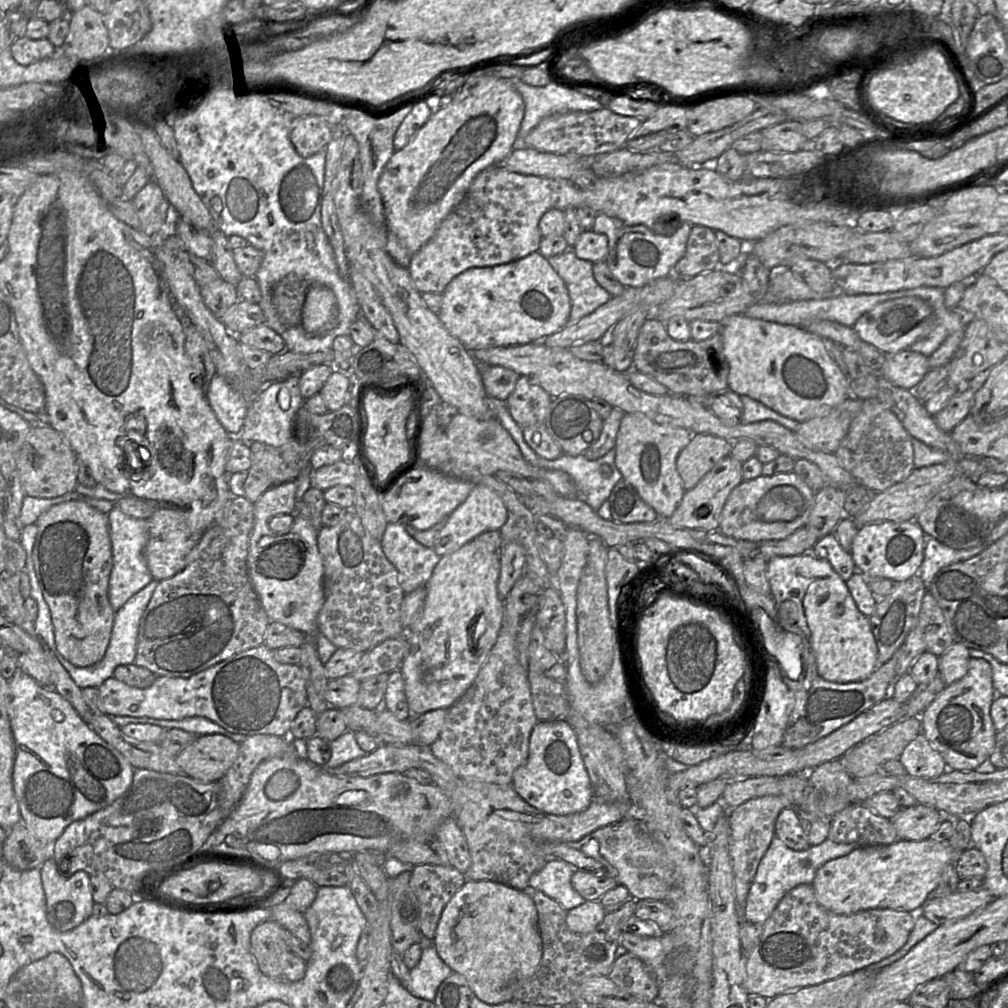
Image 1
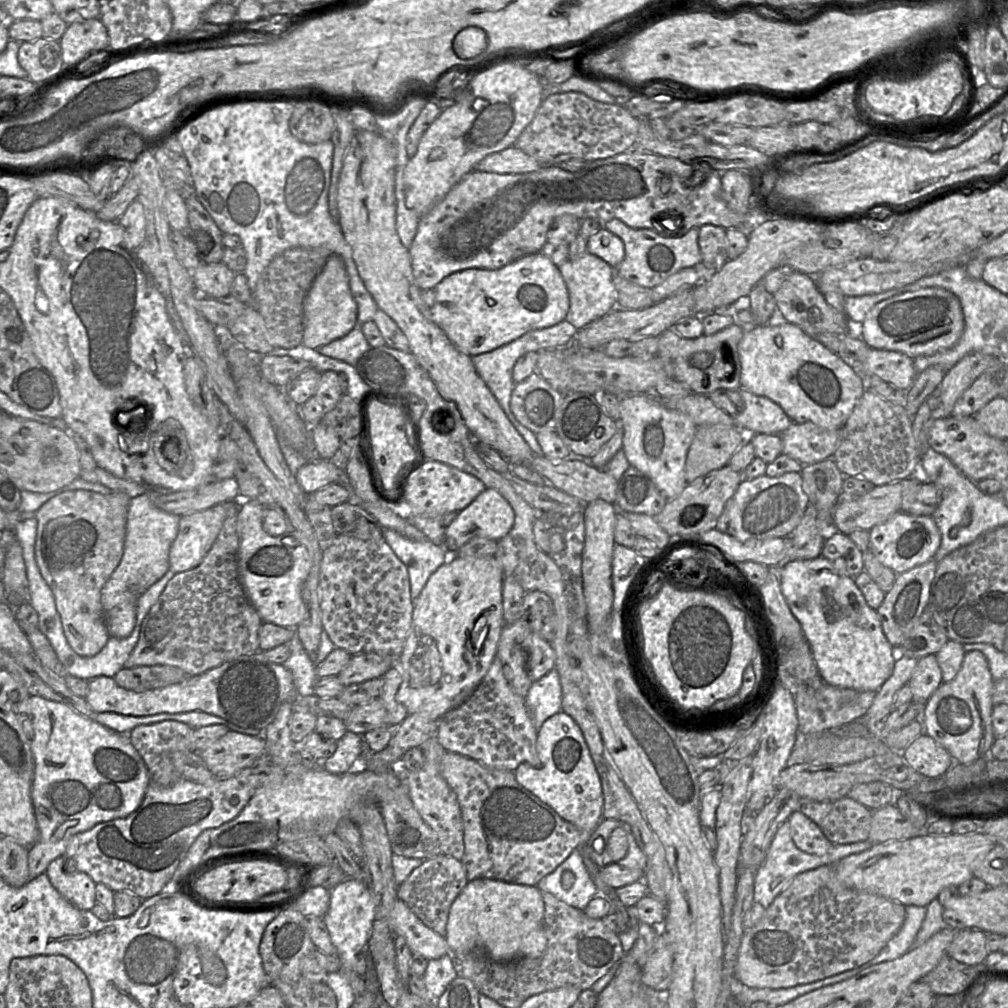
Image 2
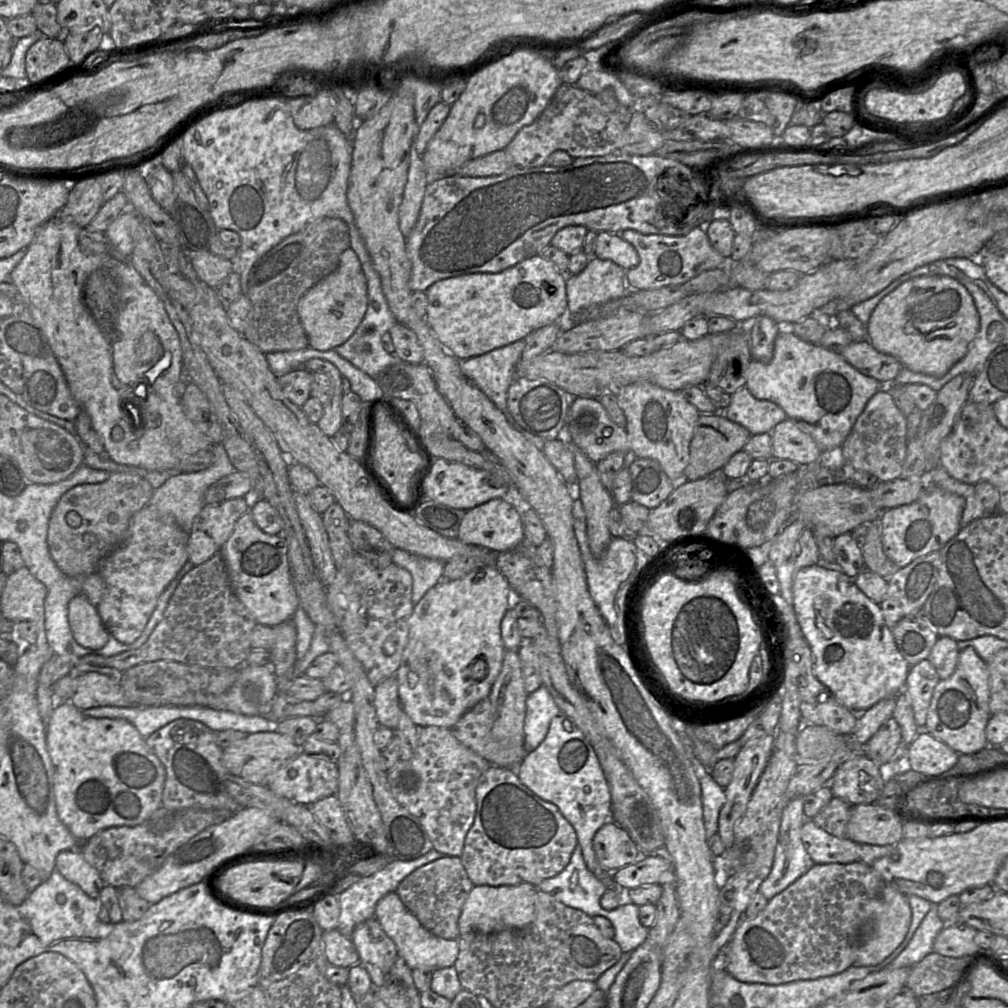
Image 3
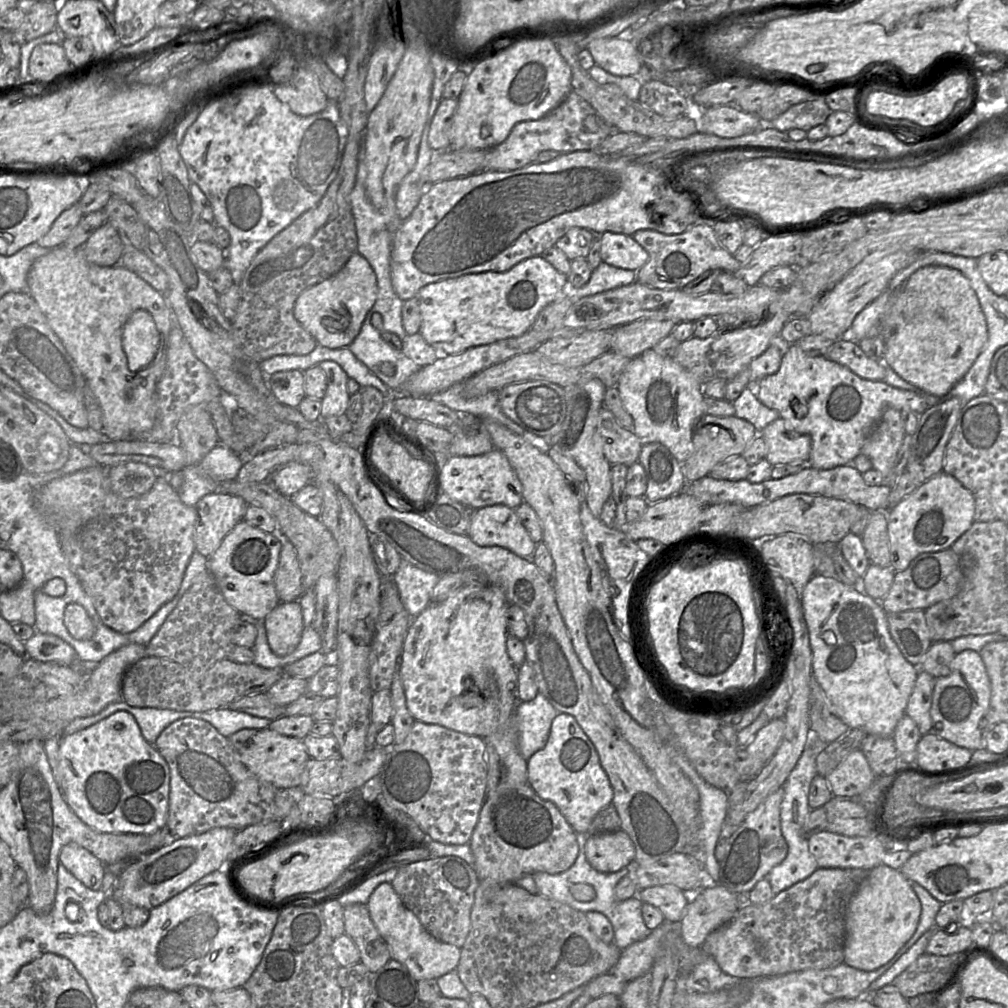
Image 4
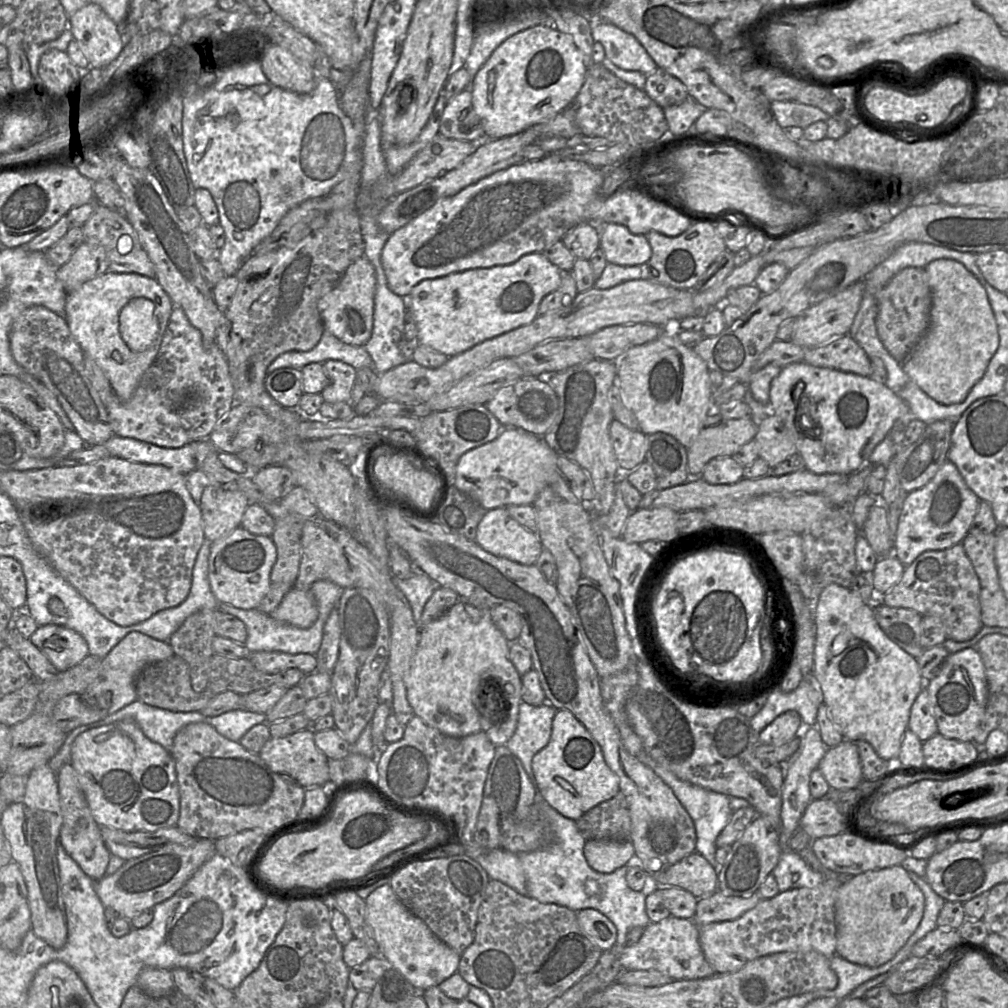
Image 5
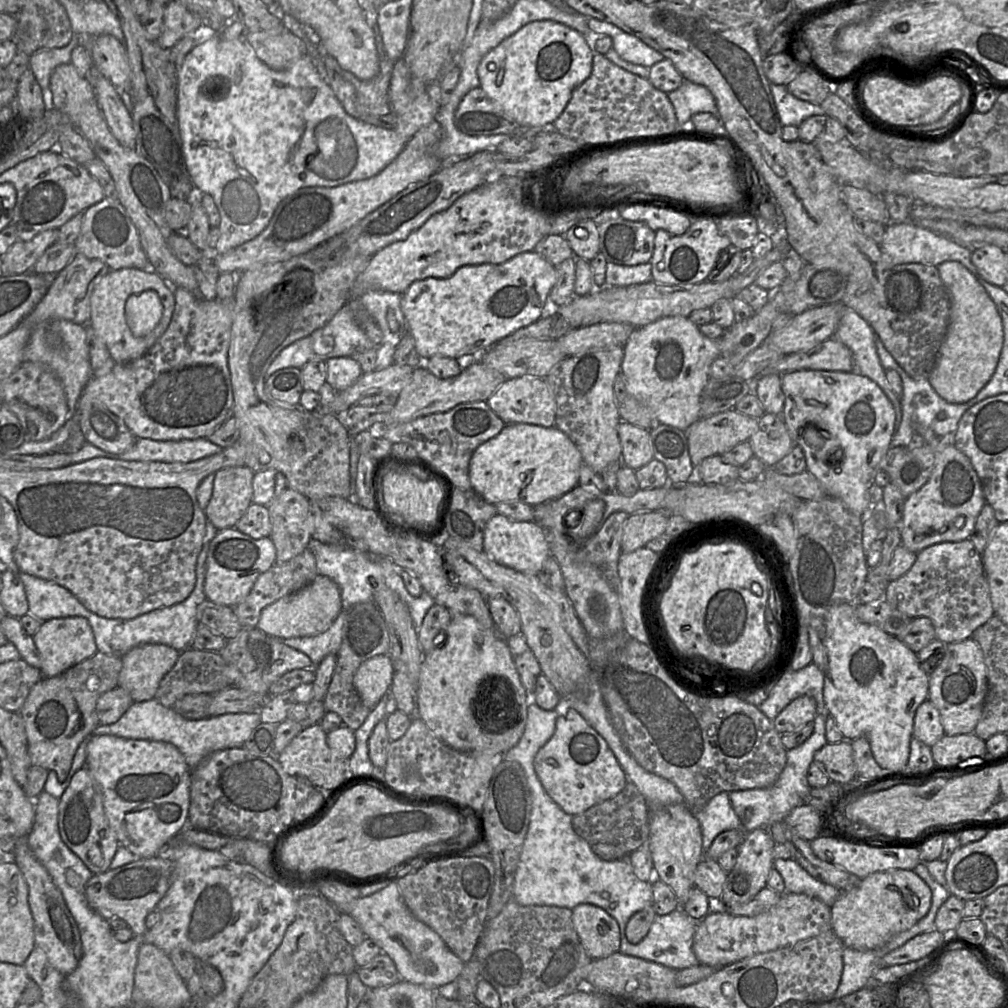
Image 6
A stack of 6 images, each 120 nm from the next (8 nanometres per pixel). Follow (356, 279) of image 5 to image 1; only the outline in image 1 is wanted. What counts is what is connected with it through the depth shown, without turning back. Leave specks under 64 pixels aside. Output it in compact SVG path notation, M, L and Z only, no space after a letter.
M311 284L302 310L304 330L324 335L339 323L339 307L334 292L322 284Z

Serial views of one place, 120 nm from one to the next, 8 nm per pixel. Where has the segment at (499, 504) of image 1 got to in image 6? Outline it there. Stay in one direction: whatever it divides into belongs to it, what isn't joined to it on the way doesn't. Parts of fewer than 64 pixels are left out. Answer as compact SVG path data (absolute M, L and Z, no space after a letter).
M499 513L486 524L483 546L484 552L497 563L527 574L537 574L550 556L547 532L538 523L514 521Z

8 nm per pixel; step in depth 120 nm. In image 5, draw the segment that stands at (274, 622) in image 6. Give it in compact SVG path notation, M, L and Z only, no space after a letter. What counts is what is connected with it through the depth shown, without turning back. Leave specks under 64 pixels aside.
M292 587L271 614L276 620L308 628L317 620L318 609L310 589L299 590Z

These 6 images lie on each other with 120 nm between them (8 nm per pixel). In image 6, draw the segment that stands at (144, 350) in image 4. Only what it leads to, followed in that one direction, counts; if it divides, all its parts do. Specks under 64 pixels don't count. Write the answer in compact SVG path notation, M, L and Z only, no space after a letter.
M153 290L132 294L125 304L125 318L132 334L143 337L153 331L163 314L163 305Z

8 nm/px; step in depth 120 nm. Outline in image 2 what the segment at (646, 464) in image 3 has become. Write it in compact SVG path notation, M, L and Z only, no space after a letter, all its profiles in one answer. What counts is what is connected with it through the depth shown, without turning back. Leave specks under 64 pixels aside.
M630 466L618 481L613 505L621 513L638 513L654 517L662 511L666 502L667 498L652 480Z

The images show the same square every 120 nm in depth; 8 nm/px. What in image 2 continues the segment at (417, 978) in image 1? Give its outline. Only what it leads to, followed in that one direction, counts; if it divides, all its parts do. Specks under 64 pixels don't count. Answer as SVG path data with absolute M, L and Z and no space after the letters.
M447 954L439 959L428 960L427 968L422 978L431 999L436 1002L449 983L457 976L452 964L452 954Z

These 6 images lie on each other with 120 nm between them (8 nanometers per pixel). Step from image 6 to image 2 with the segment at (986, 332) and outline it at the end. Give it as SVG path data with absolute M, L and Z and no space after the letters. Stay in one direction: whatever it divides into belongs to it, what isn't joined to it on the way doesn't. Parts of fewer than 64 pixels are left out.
M928 287L877 303L861 323L861 338L872 349L896 351L915 359L952 348L964 331L961 303L952 292Z

